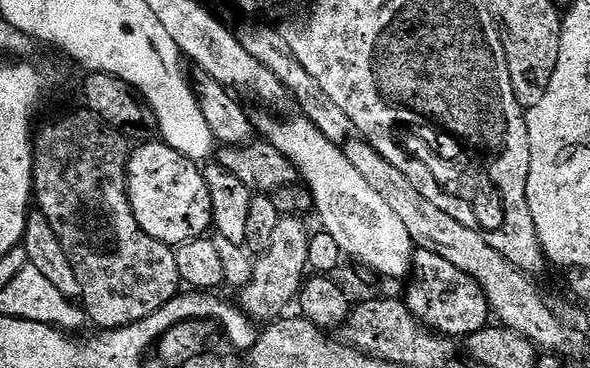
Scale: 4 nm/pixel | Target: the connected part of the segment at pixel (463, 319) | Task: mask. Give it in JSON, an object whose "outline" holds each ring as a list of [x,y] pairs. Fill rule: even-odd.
{"outline":[[[419,248],[413,261],[413,272],[405,303],[431,331],[448,338],[466,338],[488,327],[493,316],[491,304],[480,284],[465,274],[465,270],[457,270],[453,262],[441,258],[441,254],[433,254],[433,250]]]}

